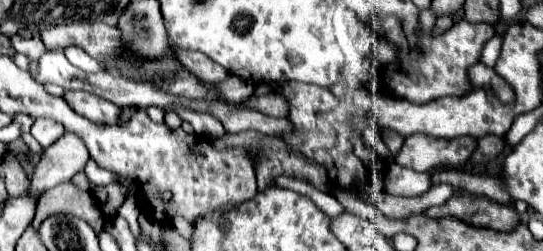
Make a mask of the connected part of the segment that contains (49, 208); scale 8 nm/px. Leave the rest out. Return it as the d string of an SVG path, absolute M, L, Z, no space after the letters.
M73 182L59 184L59 186L47 190L37 200L37 210L35 210L32 226L39 229L39 224L43 222L43 218L49 214L55 214L55 212L69 212L69 214L75 212L77 216L87 218L95 232L103 230L105 220L103 220L103 214L99 210L95 198L89 192L77 190L77 186L73 186Z

